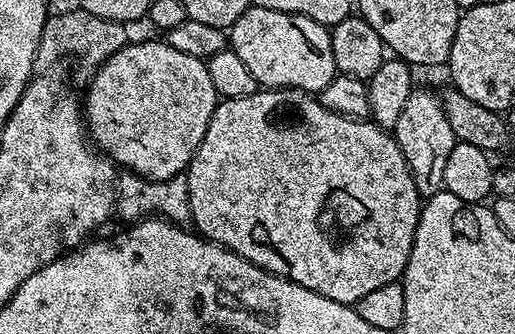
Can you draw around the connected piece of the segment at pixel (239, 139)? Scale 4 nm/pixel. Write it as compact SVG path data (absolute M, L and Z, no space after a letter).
M292 87L260 89L249 97L216 102L215 112L209 121L209 129L205 129L205 137L201 137L201 145L191 158L185 174L189 185L191 223L202 238L210 239L212 243L245 257L245 261L265 269L271 275L279 275L305 289L313 289L321 293L321 297L354 305L372 289L381 289L381 285L396 282L409 261L409 253L413 249L413 237L419 224L421 196L394 134L367 119L350 119L339 113L333 113L325 109L314 94L294 91Z

